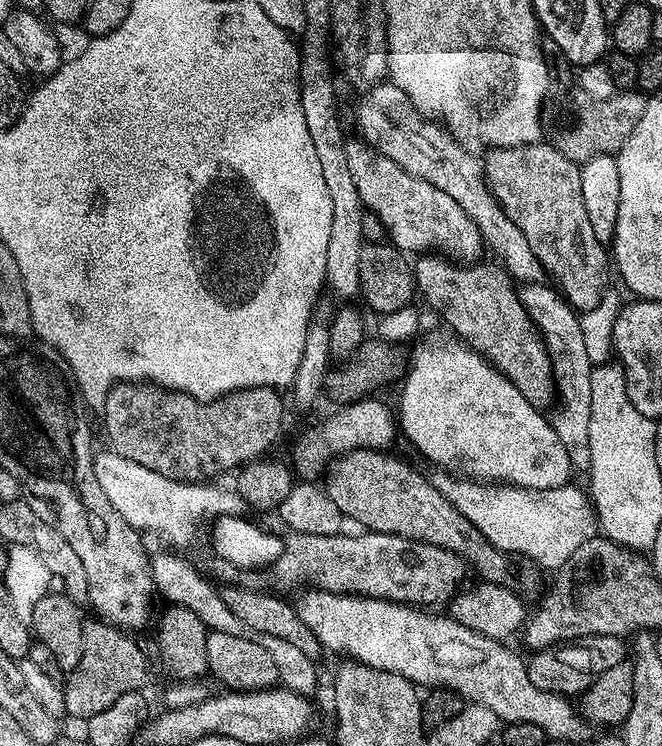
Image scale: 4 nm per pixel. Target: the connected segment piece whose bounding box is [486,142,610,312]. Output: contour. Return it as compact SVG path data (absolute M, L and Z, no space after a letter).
M552 142L523 144L520 148L502 148L493 151L491 155L486 160L487 183L498 193L499 199L522 230L522 234L526 234L536 257L544 266L545 273L557 280L555 283L562 289L563 295L577 309L584 312L594 310L610 284L610 256L608 252L604 253L605 245L598 238L598 234L594 234L594 226L590 226L590 217L586 214L586 202L582 202L581 165L560 152Z

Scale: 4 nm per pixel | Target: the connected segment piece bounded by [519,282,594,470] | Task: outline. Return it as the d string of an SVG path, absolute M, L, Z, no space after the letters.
M528 282L523 285L519 289L520 300L524 303L524 309L530 313L534 318L534 323L540 333L541 336L544 337L544 343L548 347L548 353L552 357L552 375L554 377L554 388L558 393L558 400L560 396L560 405L556 408L556 413L550 416L550 421L552 423L552 428L557 432L558 438L561 439L562 443L565 444L566 453L569 454L570 462L572 463L573 469L580 470L580 468L584 468L584 470L591 469L592 467L592 459L590 458L590 374L592 373L592 369L594 365L592 364L590 358L587 356L586 345L583 341L582 336L582 326L580 325L580 316L574 311L573 305L569 303L567 299L555 287L547 288L547 283L544 282Z

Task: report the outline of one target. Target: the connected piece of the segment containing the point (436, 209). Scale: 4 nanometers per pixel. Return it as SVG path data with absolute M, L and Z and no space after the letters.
M349 139L345 150L350 174L354 174L354 184L365 209L383 222L384 231L395 247L408 254L437 250L458 262L476 262L483 257L480 256L486 250L483 232L450 194L438 190L438 186L430 186L422 178L406 174L398 162L392 162L363 139Z

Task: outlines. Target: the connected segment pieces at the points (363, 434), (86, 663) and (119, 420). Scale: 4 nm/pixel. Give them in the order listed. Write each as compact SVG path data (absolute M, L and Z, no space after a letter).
M365 398L354 401L335 409L329 420L321 422L317 428L309 430L305 436L300 436L296 440L296 445L292 448L291 467L295 475L301 481L312 482L317 479L316 475L320 471L327 469L333 463L334 458L339 458L346 452L351 452L357 448L370 448L373 450L384 450L392 440L392 420L394 424L394 412L387 408L376 398Z
M103 618L85 619L84 650L80 667L71 673L64 688L64 707L67 715L80 722L104 713L127 692L139 692L148 676L148 660L135 640L135 635L118 628Z
M121 382L113 386L104 403L104 428L112 439L111 447L141 466L170 477L208 478L211 472L263 457L260 455L279 438L284 404L276 392L279 391L272 386L257 386L237 388L235 392L225 392L215 398L201 398L155 382Z

